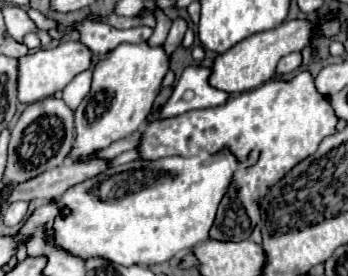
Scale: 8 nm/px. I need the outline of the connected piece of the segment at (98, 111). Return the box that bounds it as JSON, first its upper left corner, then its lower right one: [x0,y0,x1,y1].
[70,42,170,158]

